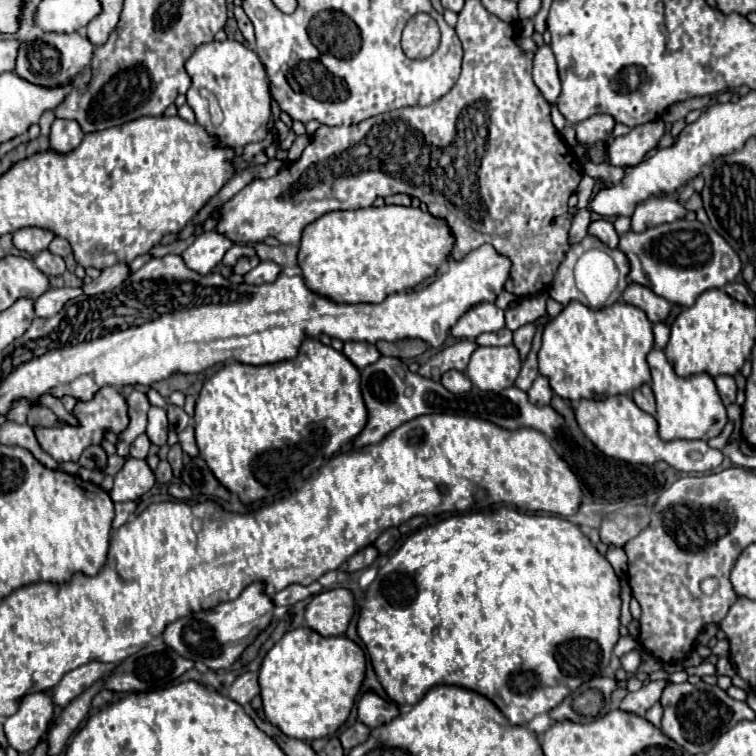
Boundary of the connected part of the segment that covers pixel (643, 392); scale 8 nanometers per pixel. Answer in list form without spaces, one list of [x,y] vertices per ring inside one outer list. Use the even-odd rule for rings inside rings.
[[[648,384],[640,386],[638,390],[634,390],[634,402],[640,410],[648,412],[648,414],[656,414],[656,404],[654,404],[654,394],[652,394],[652,388]]]

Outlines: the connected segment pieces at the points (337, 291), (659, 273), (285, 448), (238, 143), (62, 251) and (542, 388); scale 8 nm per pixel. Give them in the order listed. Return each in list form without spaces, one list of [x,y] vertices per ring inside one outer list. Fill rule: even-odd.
[[[380,206],[336,210],[304,228],[298,264],[310,290],[334,302],[382,302],[388,294],[404,292],[434,276],[448,262],[452,232],[444,220],[414,206]]]
[[[676,220],[676,222],[670,222],[670,224],[660,224],[660,226],[654,226],[654,228],[648,228],[644,232],[626,232],[620,236],[620,246],[618,246],[628,258],[630,258],[630,280],[632,282],[638,282],[642,286],[648,286],[652,288],[658,296],[666,298],[668,302],[674,302],[674,304],[680,304],[680,306],[692,306],[696,302],[696,298],[704,292],[704,290],[710,290],[710,288],[722,288],[726,286],[728,282],[732,282],[736,278],[736,274],[740,272],[742,264],[740,264],[740,258],[738,254],[732,250],[732,246],[712,228],[712,226],[706,226],[698,220],[694,222],[688,222],[688,220]],[[722,256],[730,256],[732,258],[732,264],[728,268],[724,268],[720,264]]]
[[[306,338],[300,346],[300,352],[296,358],[292,360],[284,360],[284,362],[274,362],[274,364],[264,364],[264,366],[252,366],[252,364],[240,364],[240,362],[230,362],[226,366],[222,366],[212,378],[208,378],[202,386],[200,392],[200,408],[196,402],[196,414],[194,414],[194,428],[196,428],[196,444],[200,448],[200,456],[206,460],[208,468],[212,470],[212,474],[218,478],[218,482],[232,494],[236,494],[242,504],[252,504],[256,500],[274,500],[292,492],[300,490],[300,484],[304,484],[304,480],[308,480],[308,476],[316,474],[344,444],[352,442],[362,428],[366,426],[366,406],[362,400],[362,392],[360,392],[360,372],[358,368],[342,354],[336,352],[332,346],[324,346],[322,342],[314,340],[314,338]]]
[[[214,40],[196,48],[196,52],[186,62],[186,70],[192,78],[192,84],[186,92],[188,106],[194,110],[196,122],[210,136],[218,136],[218,146],[222,148],[230,146],[232,150],[236,150],[250,142],[262,142],[268,136],[268,122],[272,118],[270,92],[268,92],[266,68],[254,50],[242,46],[236,40],[224,40],[224,42]],[[206,94],[216,96],[222,108],[224,118],[220,126],[214,126],[210,122]]]
[[[54,238],[52,242],[50,242],[50,246],[48,246],[48,250],[52,252],[52,254],[58,254],[58,256],[68,256],[70,252],[72,252],[72,248],[70,248],[70,242],[68,240],[64,240],[64,238]]]
[[[538,376],[532,384],[532,388],[528,390],[528,396],[530,396],[530,402],[536,404],[536,406],[544,406],[544,404],[550,404],[550,398],[552,398],[552,388],[548,384],[548,378],[546,376]]]

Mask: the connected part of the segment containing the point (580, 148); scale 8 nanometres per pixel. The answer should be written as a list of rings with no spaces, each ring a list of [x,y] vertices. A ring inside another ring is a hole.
[[[608,114],[592,116],[580,124],[576,124],[576,146],[574,154],[580,158],[586,154],[586,150],[596,142],[606,142],[614,130],[616,122]]]

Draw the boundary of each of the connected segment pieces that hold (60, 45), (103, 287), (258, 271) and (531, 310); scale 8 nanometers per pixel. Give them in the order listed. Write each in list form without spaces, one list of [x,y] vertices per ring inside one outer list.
[[[40,28],[28,30],[26,36],[20,36],[22,46],[18,52],[16,60],[16,74],[30,84],[40,84],[46,88],[56,88],[56,86],[66,86],[72,84],[76,76],[82,74],[82,70],[90,64],[92,58],[92,44],[88,38],[80,36],[78,32],[72,34],[50,34],[42,32]]]
[[[114,264],[112,268],[102,270],[102,274],[96,280],[92,280],[88,286],[84,286],[84,292],[88,296],[92,296],[92,294],[100,294],[100,292],[114,290],[116,286],[124,284],[130,274],[132,274],[132,270],[130,270],[128,264]]]
[[[268,260],[268,262],[260,262],[256,268],[252,268],[252,272],[244,274],[244,282],[246,282],[246,284],[264,284],[264,282],[274,282],[278,274],[280,274],[280,266]]]
[[[536,294],[522,298],[518,308],[506,308],[506,328],[508,330],[518,330],[524,324],[534,322],[536,318],[546,314],[546,298],[548,294]]]

